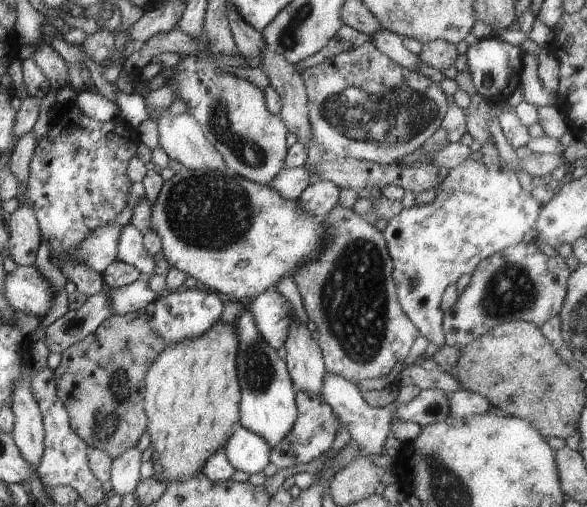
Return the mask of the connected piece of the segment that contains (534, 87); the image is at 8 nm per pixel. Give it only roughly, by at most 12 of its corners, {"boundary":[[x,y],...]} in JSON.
{"boundary":[[535,53],[522,56],[524,100],[535,106],[552,106],[556,95],[546,91],[537,74]]}

